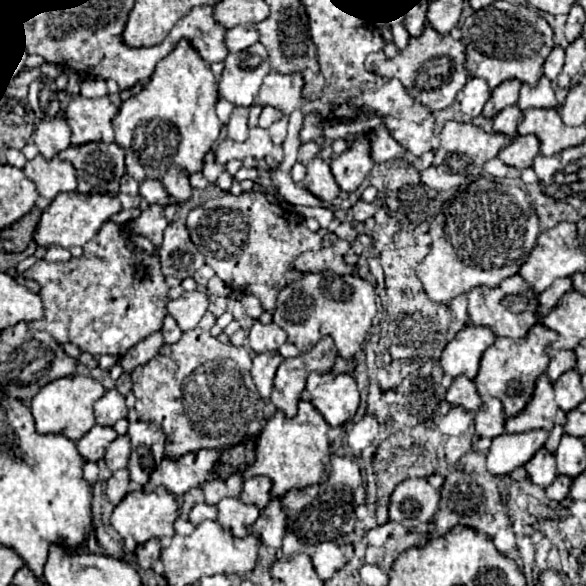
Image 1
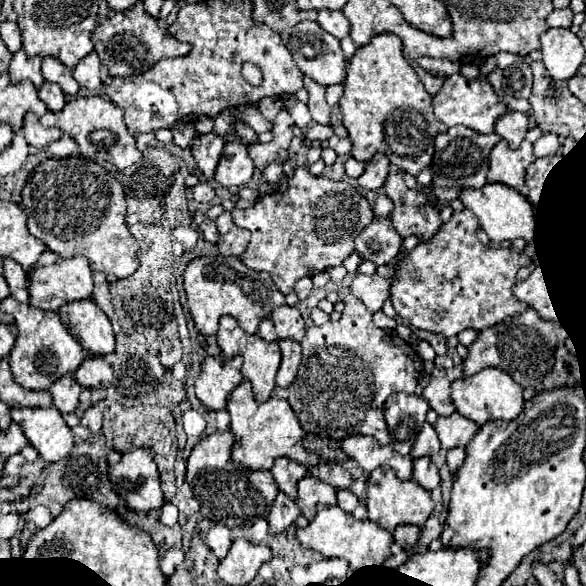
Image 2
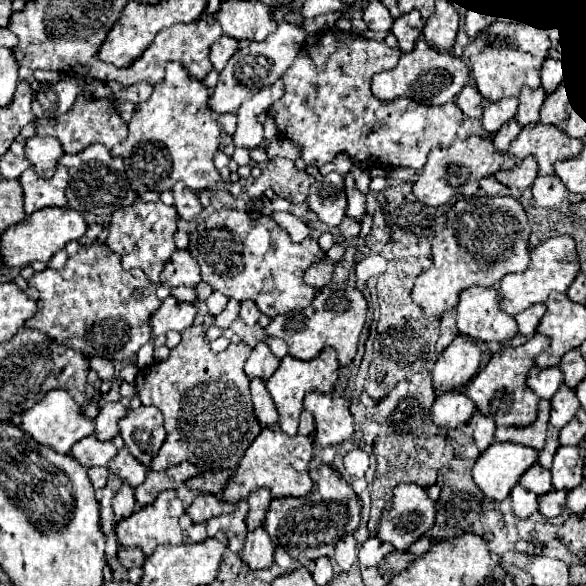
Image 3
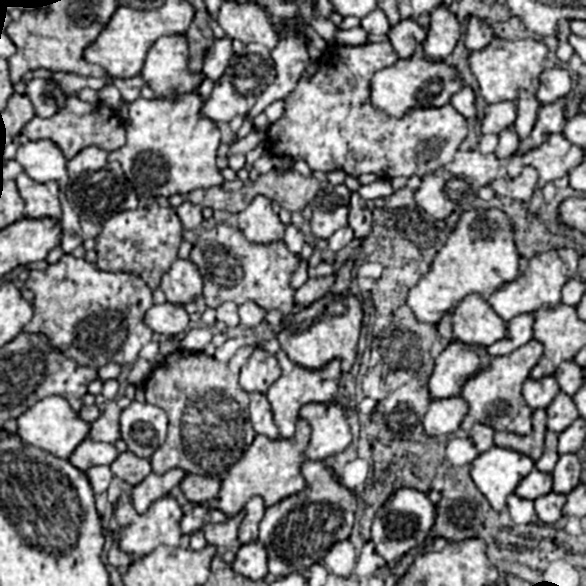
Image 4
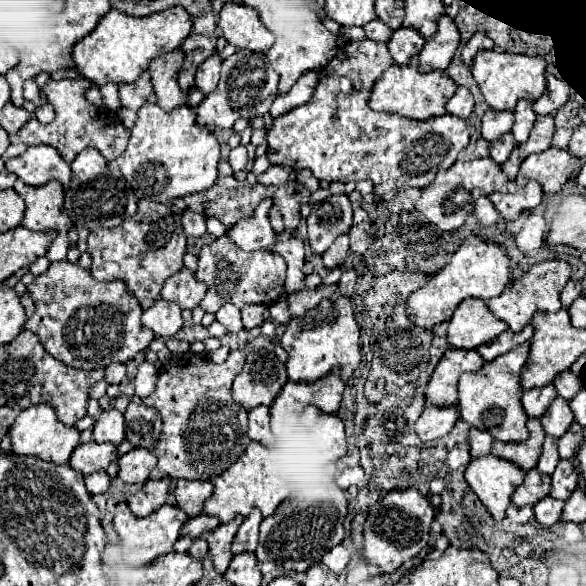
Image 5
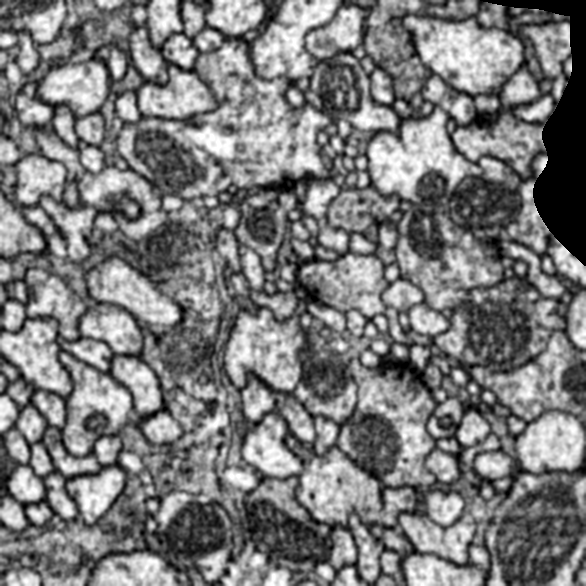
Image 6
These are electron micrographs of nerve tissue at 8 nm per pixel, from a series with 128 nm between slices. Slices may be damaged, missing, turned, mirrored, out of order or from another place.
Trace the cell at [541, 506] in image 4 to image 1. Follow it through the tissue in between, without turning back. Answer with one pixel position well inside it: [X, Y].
[558, 491]

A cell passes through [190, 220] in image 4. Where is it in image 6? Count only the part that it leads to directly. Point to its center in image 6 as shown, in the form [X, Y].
[387, 231]

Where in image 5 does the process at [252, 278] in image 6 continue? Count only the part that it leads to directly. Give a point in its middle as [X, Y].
[335, 255]

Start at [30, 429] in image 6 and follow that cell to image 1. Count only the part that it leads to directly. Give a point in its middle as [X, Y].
[570, 392]

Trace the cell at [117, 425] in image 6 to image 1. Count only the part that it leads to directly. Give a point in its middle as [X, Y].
[509, 369]

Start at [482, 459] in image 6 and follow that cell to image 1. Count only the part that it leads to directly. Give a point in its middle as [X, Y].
[92, 448]

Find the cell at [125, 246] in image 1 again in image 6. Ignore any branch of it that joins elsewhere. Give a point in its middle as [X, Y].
[503, 327]

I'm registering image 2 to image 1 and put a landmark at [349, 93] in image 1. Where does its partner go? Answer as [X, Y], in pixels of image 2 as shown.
[212, 67]

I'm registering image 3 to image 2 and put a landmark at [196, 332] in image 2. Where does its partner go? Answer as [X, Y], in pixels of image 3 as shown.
[356, 359]

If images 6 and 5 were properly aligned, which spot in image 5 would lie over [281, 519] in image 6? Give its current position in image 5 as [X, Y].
[304, 519]

